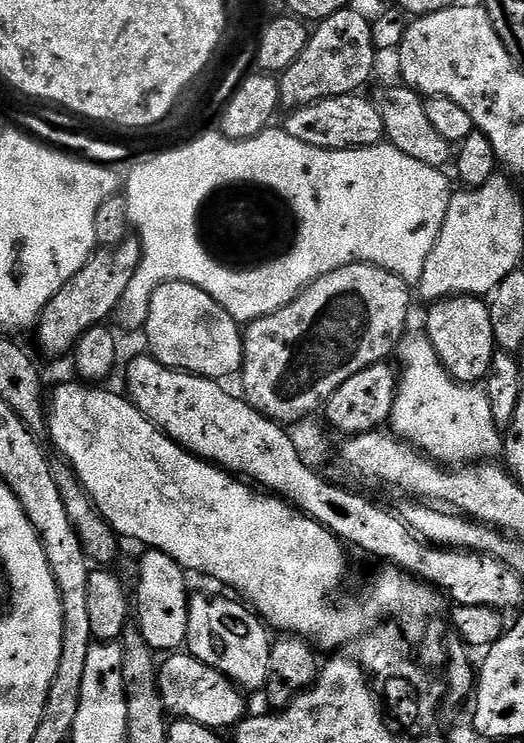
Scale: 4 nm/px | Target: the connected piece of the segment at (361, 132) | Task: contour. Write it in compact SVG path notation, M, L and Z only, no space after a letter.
M364 94L316 100L305 108L291 109L287 115L288 121L283 121L282 127L290 134L290 138L298 138L298 142L322 150L369 148L385 139L379 107L373 101L371 104Z

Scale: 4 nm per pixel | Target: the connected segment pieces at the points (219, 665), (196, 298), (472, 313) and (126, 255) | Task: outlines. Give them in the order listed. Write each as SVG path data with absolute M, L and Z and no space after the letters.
M196 594L189 599L187 651L206 666L221 672L226 679L232 681L241 689L263 689L270 670L270 650L272 649L273 637L270 635L264 620L251 607L245 606L239 599L236 599L237 601L222 599L205 594Z
M170 281L163 284L152 301L149 302L149 316L146 325L148 332L147 351L158 362L179 372L193 372L195 376L204 376L208 380L227 381L227 376L235 377L244 367L244 338L241 325L210 294L198 290L198 286L187 284L186 281Z
M447 296L445 300L437 300L428 312L428 329L426 335L434 346L442 366L449 372L452 379L460 384L480 384L487 377L490 362L498 351L490 320L490 308L479 296Z
M129 238L123 240L120 244L101 247L93 252L92 257L86 262L86 266L82 270L78 270L78 274L74 274L74 278L70 278L70 282L66 282L66 286L62 286L62 290L58 290L58 294L54 294L54 298L50 298L50 302L40 311L40 318L34 325L34 333L36 332L36 340L40 343L40 348L48 356L60 356L71 353L76 347L76 340L82 338L82 334L86 334L86 330L103 325L104 320L113 311L119 309L120 299L126 291L134 272L138 269L140 260L140 242L139 239Z

